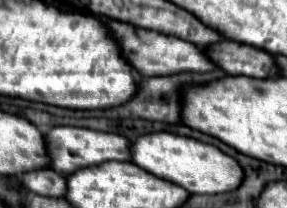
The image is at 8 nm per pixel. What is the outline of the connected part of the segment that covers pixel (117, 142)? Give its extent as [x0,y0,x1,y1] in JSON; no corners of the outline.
[46,127,130,175]

